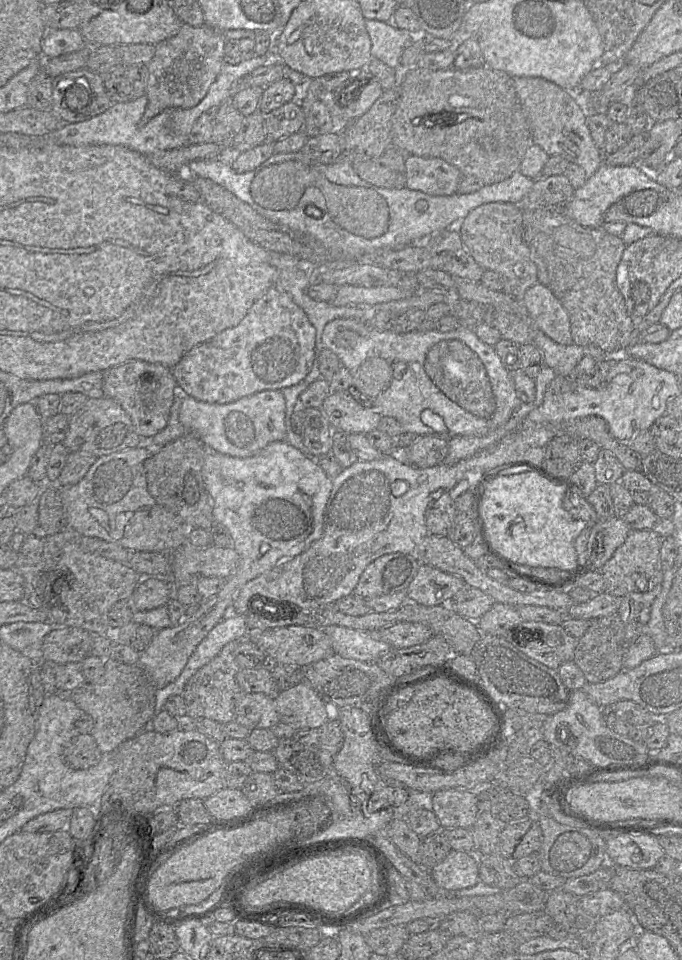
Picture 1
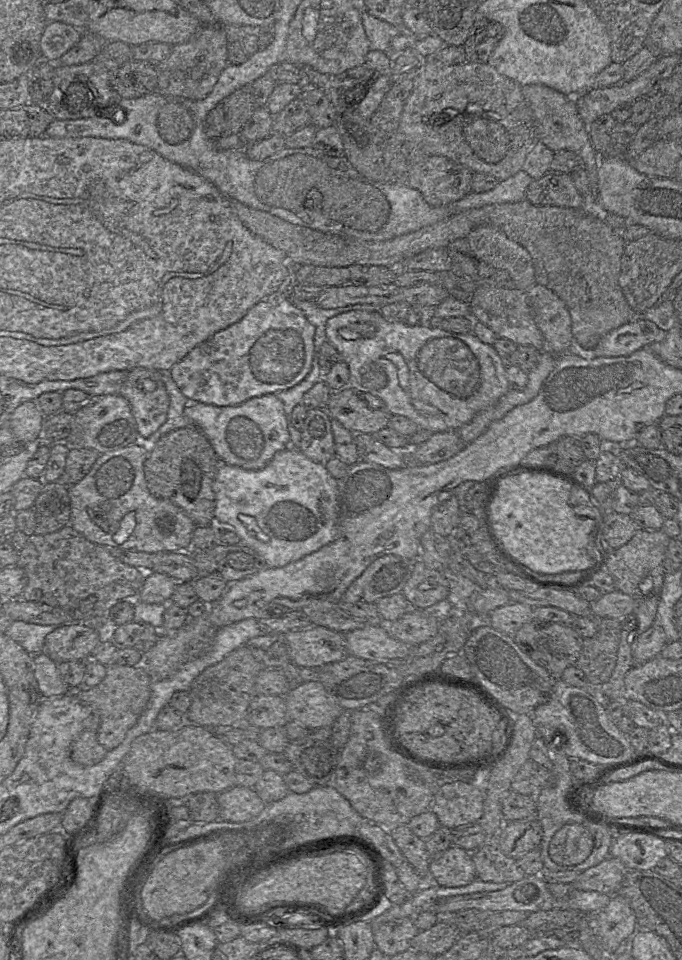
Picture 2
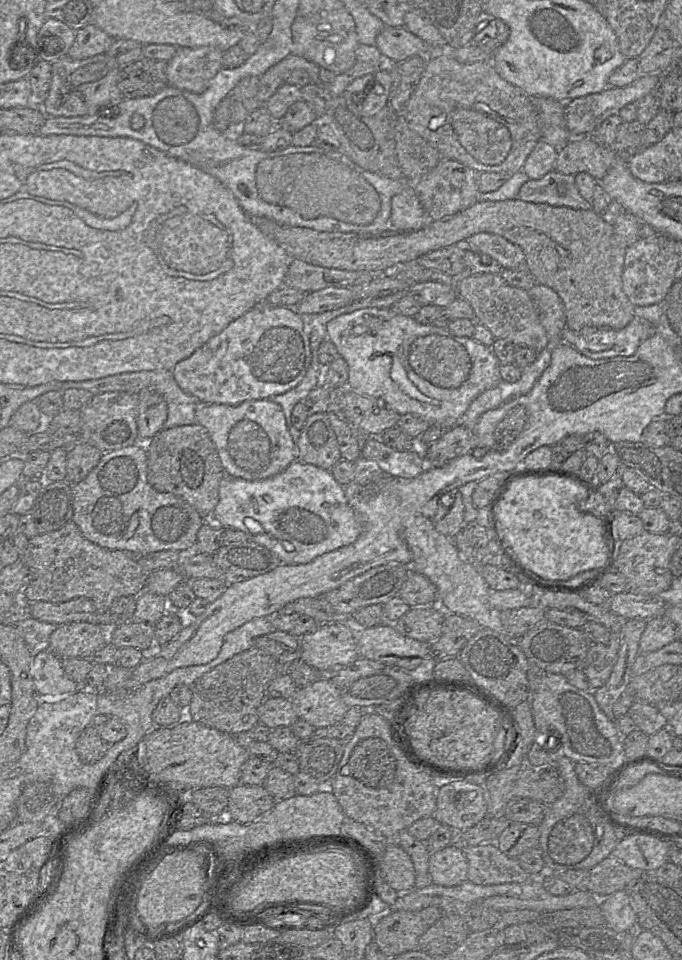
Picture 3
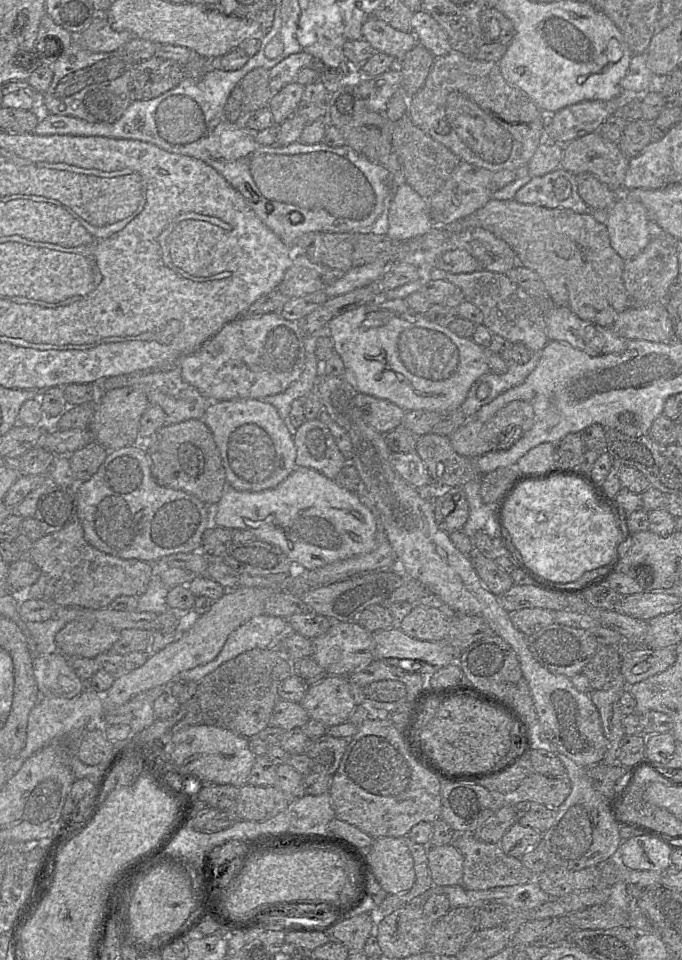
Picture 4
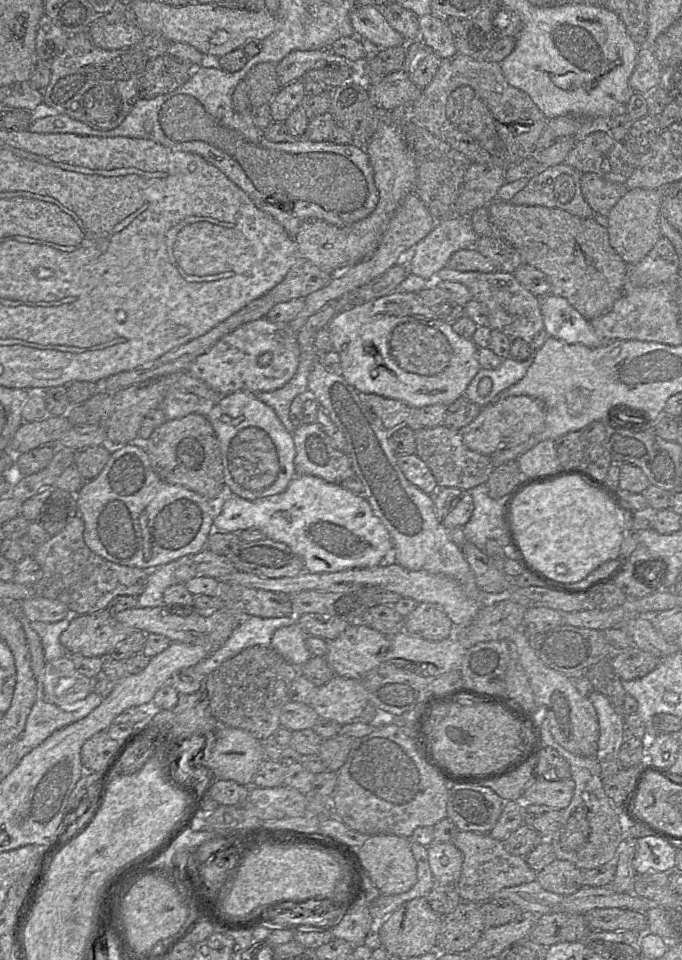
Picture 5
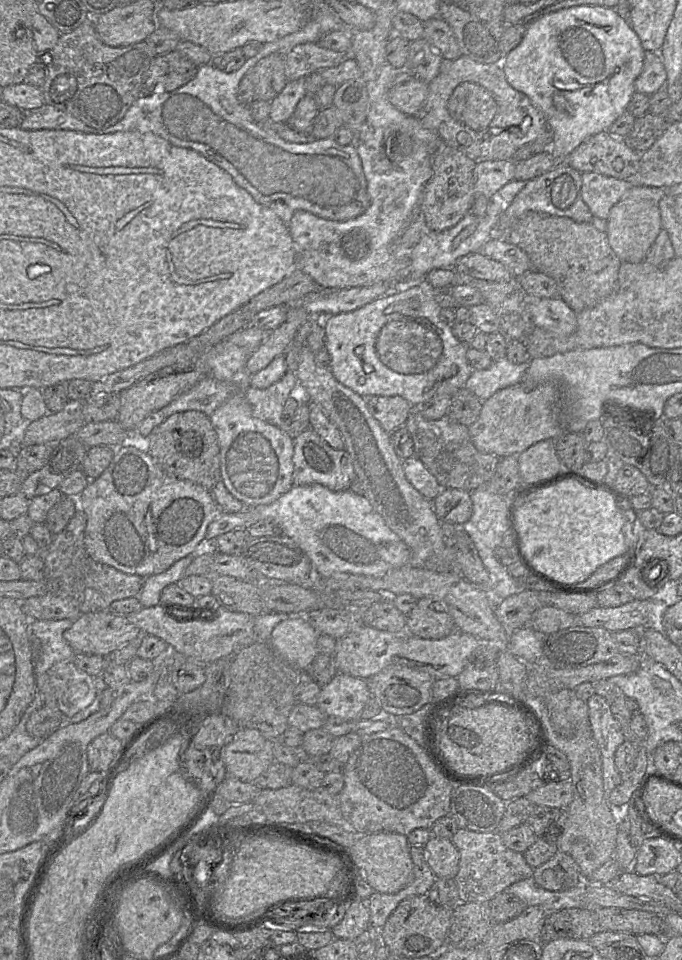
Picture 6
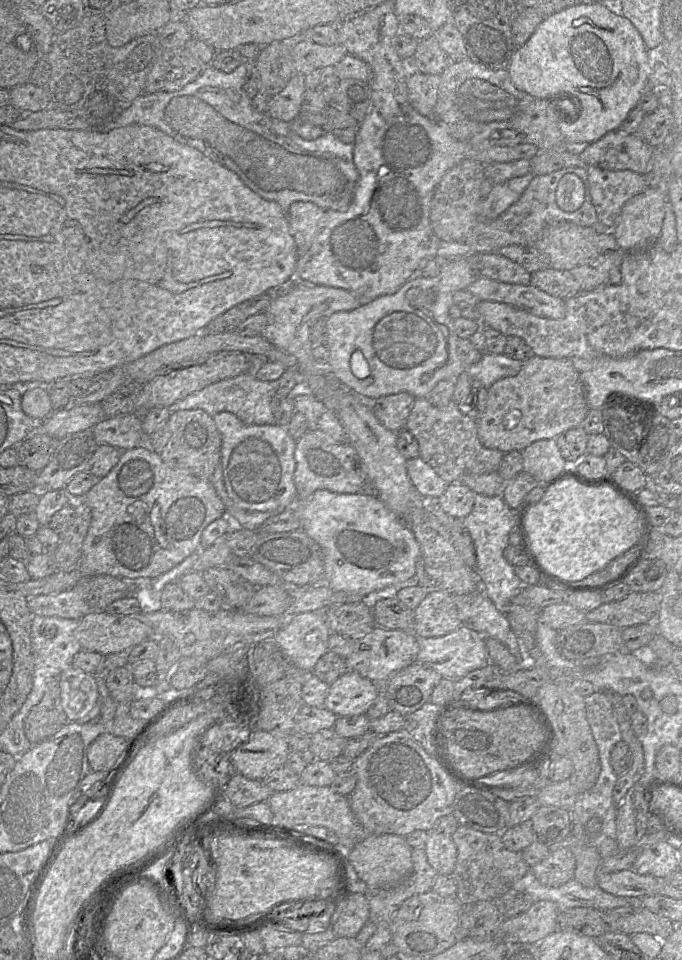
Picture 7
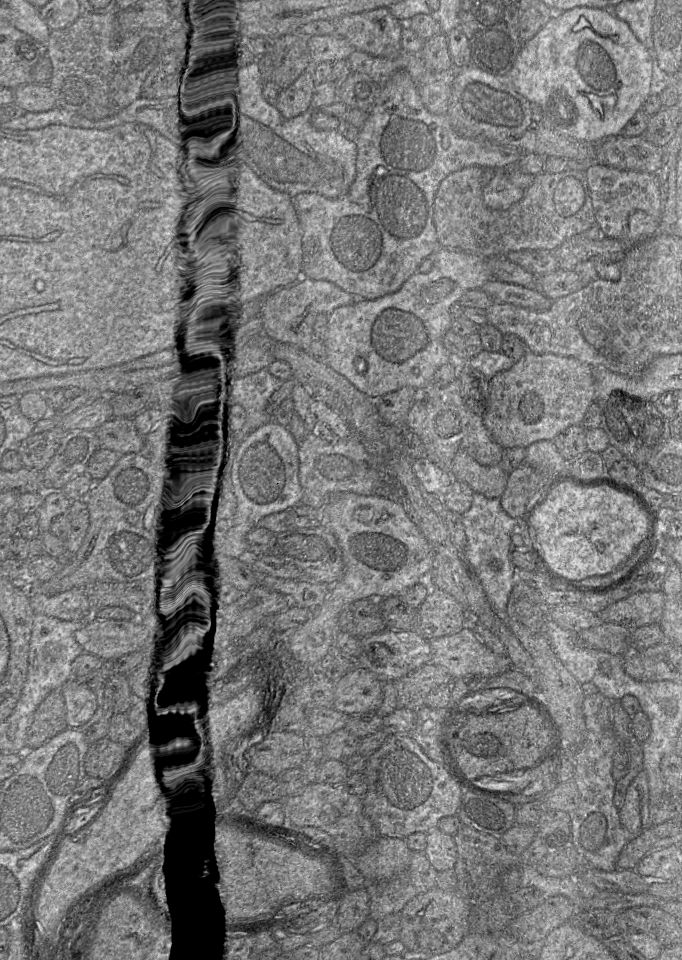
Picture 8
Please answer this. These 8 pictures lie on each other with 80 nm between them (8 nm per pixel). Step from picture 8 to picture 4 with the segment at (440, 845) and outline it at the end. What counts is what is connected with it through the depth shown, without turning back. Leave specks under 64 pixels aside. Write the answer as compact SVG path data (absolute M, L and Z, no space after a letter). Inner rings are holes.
M453 845L427 846L428 869L434 886L460 885L464 858Z

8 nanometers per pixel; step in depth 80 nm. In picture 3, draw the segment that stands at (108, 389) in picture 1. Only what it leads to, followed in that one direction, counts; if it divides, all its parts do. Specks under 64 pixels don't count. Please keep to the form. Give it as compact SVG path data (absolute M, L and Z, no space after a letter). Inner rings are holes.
M142 390L138 397L138 436L152 438L167 419L168 408L164 398L153 390Z

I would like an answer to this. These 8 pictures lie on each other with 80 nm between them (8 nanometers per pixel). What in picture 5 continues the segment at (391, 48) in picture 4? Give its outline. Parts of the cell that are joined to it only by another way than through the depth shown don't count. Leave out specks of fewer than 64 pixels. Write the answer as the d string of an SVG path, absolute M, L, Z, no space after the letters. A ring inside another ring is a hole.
M356 6L350 13L354 34L370 48L406 46L406 39L386 21L380 7Z

